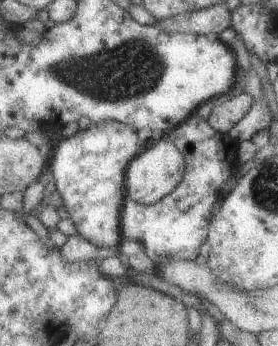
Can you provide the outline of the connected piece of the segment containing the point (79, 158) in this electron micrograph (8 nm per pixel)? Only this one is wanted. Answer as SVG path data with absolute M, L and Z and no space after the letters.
M117 120L91 123L69 138L60 139L54 153L51 168L68 216L74 221L79 234L99 247L119 247L123 240L122 209L127 198L127 170L130 163L143 151L141 137L136 127Z

